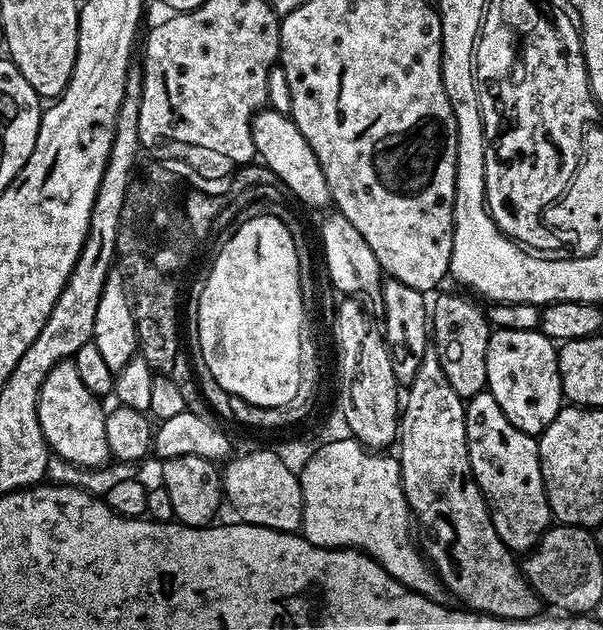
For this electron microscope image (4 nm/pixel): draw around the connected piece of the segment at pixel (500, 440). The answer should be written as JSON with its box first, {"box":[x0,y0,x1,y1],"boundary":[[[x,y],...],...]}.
{"box":[464,390,554,554],"boundary":[[[486,390],[466,401],[464,421],[470,466],[488,504],[494,530],[513,553],[527,554],[554,520],[548,495],[544,492],[537,437],[515,428],[506,414],[502,414],[502,406],[494,402],[494,394]]]}

